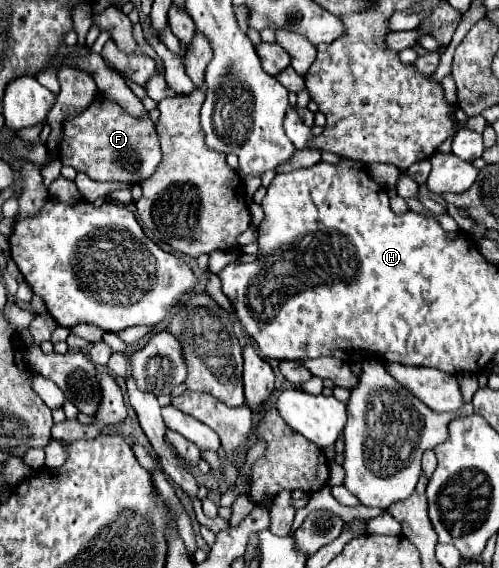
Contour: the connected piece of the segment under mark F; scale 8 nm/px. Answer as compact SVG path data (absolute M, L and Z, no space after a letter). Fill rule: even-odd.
M97 93L87 109L79 111L77 115L69 117L63 123L63 137L59 141L59 159L63 165L69 165L75 171L89 175L95 181L129 181L129 183L133 183L133 181L147 179L149 175L153 175L153 171L161 163L159 135L157 135L155 123L149 119L149 115L133 117L121 105L117 105L113 99L105 97L103 93Z

